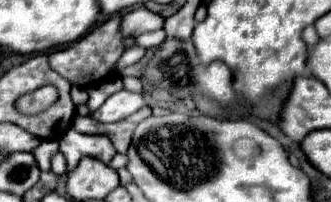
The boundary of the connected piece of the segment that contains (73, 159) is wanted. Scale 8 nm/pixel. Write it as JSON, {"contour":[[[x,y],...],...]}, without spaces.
{"contour":[[[69,130],[69,132],[65,132],[65,136],[61,136],[59,150],[67,158],[67,170],[73,170],[83,156],[93,156],[107,164],[107,162],[111,162],[111,158],[117,152],[107,136],[79,134],[75,130]]]}

